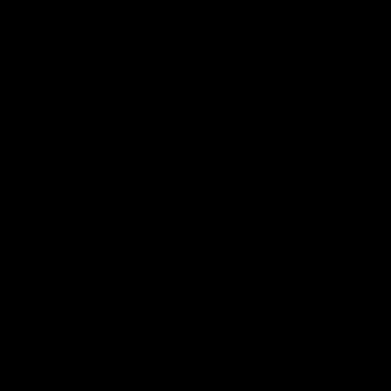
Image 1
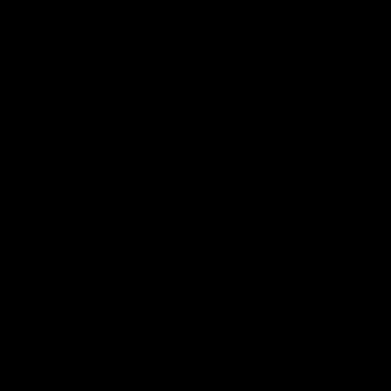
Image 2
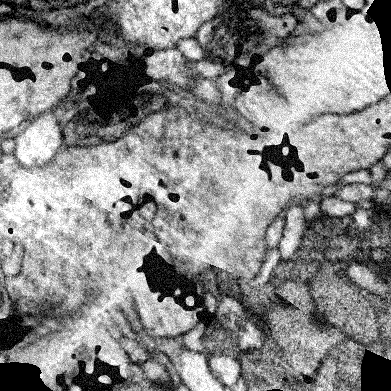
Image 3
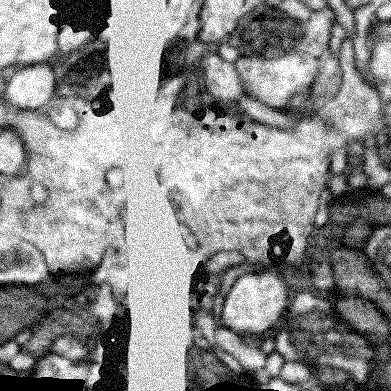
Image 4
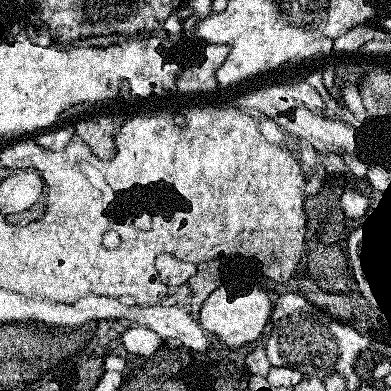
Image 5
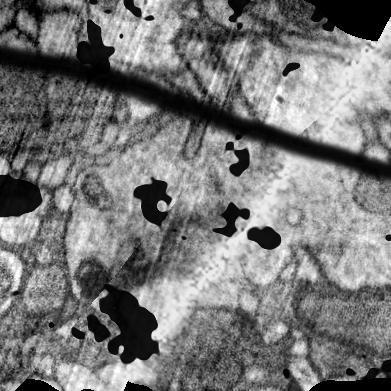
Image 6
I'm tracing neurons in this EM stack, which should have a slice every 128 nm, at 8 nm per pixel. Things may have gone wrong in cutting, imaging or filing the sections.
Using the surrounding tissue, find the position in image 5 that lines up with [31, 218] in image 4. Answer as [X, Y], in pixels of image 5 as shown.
[33, 255]

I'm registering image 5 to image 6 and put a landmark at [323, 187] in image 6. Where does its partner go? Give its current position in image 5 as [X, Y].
[83, 208]

